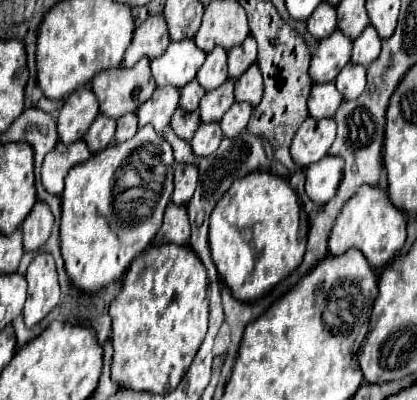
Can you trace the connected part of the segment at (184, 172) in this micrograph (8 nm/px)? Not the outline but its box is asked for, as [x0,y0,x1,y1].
[173,164,197,204]

